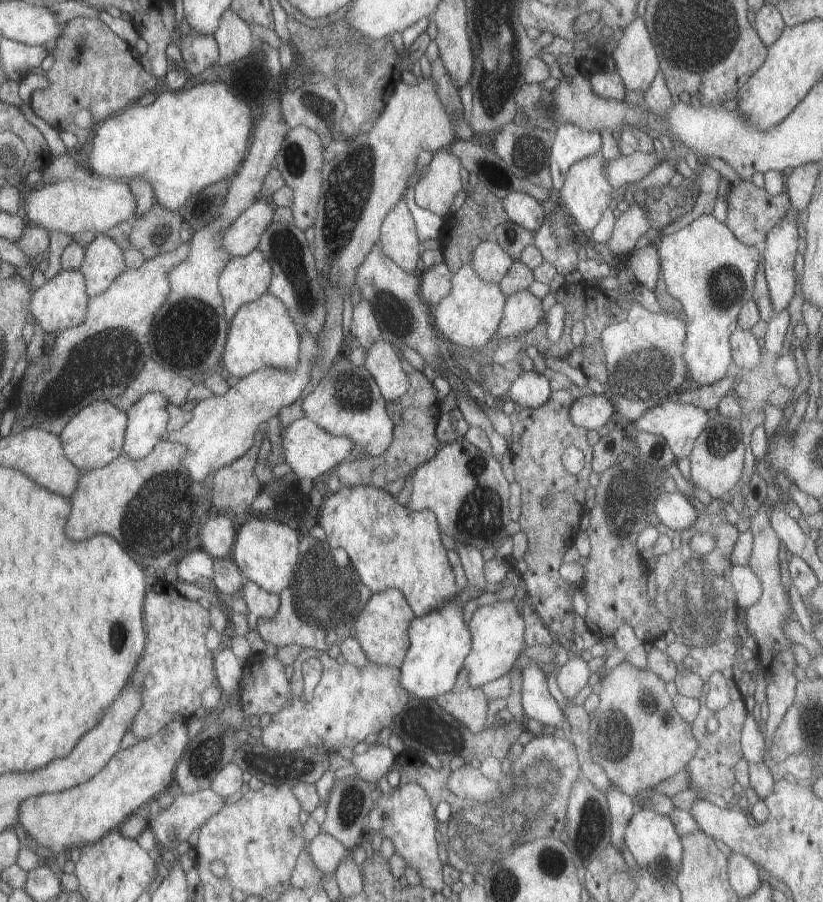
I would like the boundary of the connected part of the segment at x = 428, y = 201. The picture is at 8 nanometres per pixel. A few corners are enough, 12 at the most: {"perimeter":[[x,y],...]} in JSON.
{"perimeter":[[435,152],[415,184],[415,202],[439,216],[461,190],[465,162]]}

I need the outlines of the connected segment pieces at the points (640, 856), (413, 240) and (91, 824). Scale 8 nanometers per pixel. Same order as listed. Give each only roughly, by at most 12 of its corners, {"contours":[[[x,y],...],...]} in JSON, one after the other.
{"contours":[[[637,810],[623,838],[637,866],[675,882],[683,842],[669,816]],[[403,196],[387,214],[379,244],[413,274],[419,232]],[[177,718],[91,782],[29,798],[21,826],[87,846],[169,792],[191,746]]]}

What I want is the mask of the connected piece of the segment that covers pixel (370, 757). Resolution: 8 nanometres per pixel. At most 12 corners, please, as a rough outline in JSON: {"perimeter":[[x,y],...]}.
{"perimeter":[[371,744],[353,758],[357,776],[377,784],[391,772],[395,756],[387,746]]}

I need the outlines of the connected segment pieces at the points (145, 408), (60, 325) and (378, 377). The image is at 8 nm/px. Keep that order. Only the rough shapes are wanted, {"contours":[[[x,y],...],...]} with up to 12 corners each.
{"contours":[[[151,392],[137,402],[125,454],[147,458],[169,438],[171,400]],[[63,270],[35,292],[33,316],[61,334],[87,322],[83,270]],[[387,340],[365,350],[363,368],[371,372],[383,396],[401,398],[407,378]]]}

